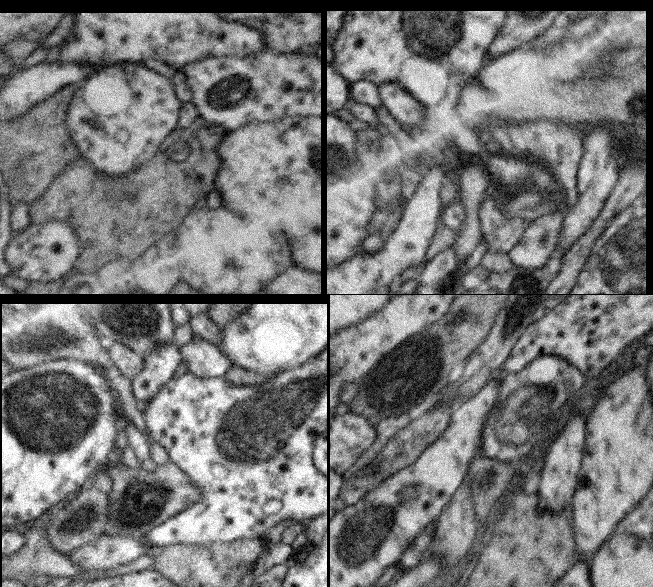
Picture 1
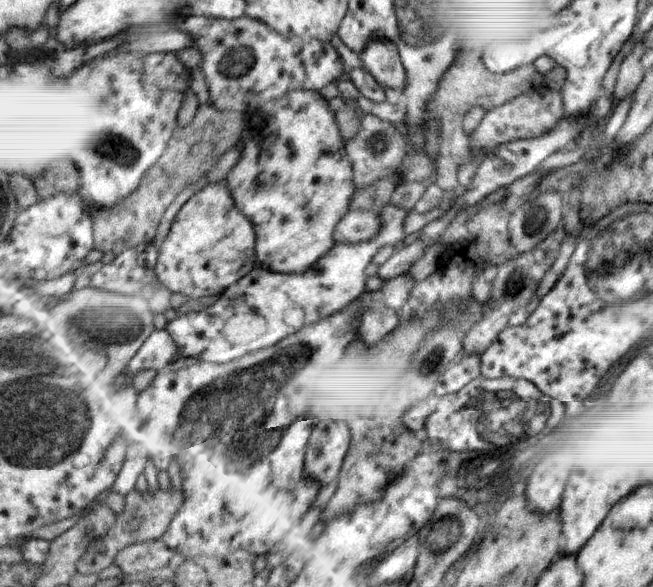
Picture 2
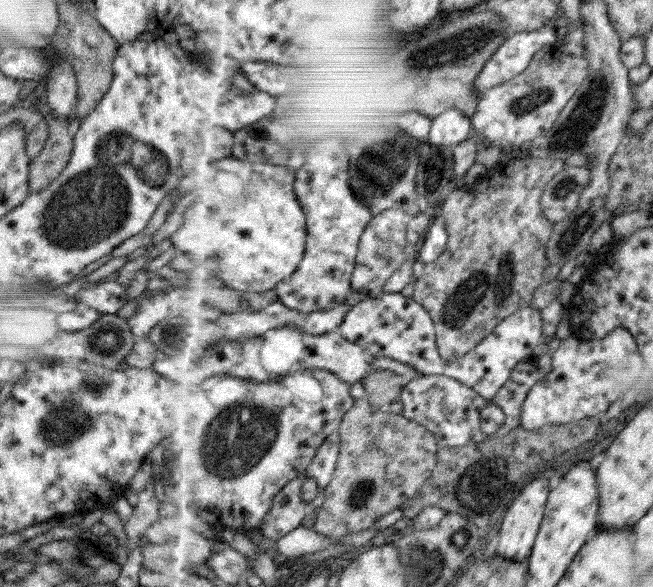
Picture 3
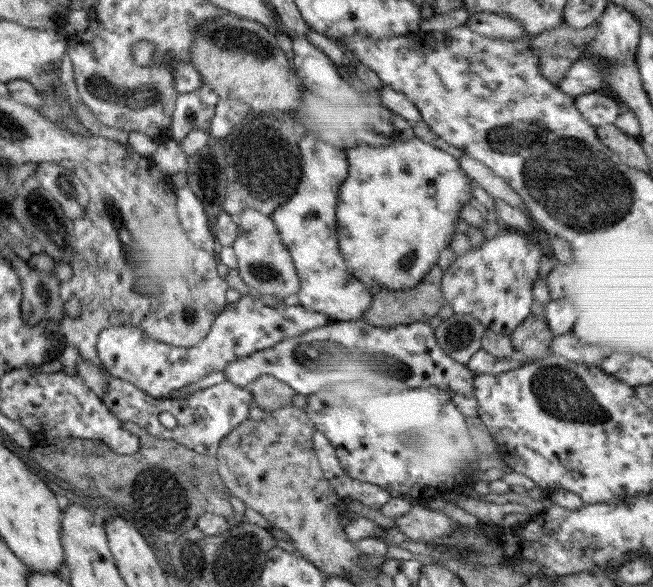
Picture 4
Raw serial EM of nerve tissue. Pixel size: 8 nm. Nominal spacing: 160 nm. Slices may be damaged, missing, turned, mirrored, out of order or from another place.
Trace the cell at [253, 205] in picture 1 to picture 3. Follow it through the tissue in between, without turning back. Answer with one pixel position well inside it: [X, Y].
[335, 218]

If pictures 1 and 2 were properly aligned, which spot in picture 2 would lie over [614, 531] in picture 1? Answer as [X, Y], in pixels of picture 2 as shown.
[609, 505]

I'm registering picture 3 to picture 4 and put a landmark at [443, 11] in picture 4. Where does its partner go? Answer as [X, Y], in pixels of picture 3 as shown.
[191, 29]

